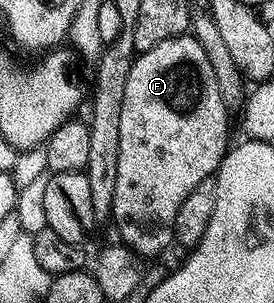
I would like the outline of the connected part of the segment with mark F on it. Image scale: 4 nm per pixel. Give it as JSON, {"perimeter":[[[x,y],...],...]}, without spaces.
{"perimeter":[[[191,34],[175,36],[166,42],[158,42],[154,50],[139,53],[130,66],[130,78],[126,78],[126,94],[122,98],[122,122],[118,126],[118,183],[114,186],[114,202],[112,203],[111,223],[122,230],[122,238],[128,247],[134,249],[141,257],[156,256],[169,243],[173,243],[172,223],[178,214],[178,206],[186,202],[186,198],[198,186],[198,182],[215,177],[220,169],[224,153],[230,147],[228,140],[228,116],[230,110],[222,102],[222,90],[218,90],[218,78],[214,78],[214,66],[210,66],[210,58],[206,58],[206,50],[198,46]]]}

